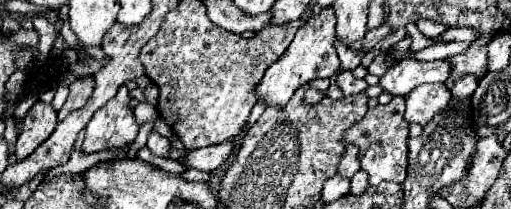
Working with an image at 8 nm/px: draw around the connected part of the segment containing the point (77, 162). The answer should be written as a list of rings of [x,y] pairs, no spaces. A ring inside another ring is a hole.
[[[73,148],[67,164],[52,168],[48,172],[43,182],[48,182],[49,180],[52,180],[55,176],[59,176],[61,174],[79,174],[94,166],[100,161],[105,161],[107,160],[107,158],[115,156],[115,154],[125,154],[125,152],[127,152],[127,148],[121,148],[121,150],[113,150],[113,152],[97,152],[86,155],[82,153],[79,149]]]

